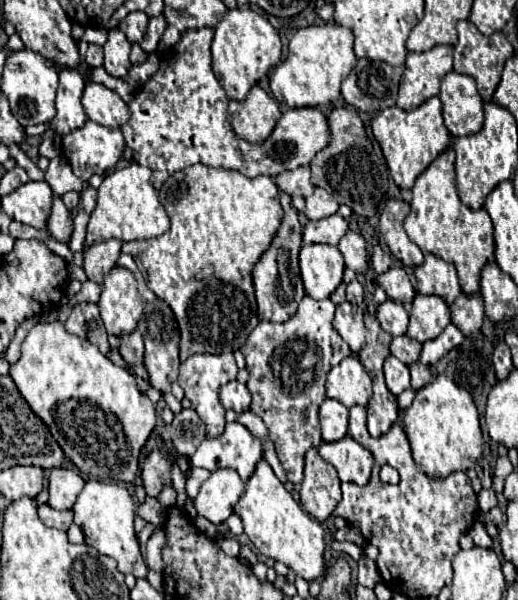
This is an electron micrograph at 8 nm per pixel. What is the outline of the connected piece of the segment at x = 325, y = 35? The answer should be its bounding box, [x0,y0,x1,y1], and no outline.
[269,23,357,107]

